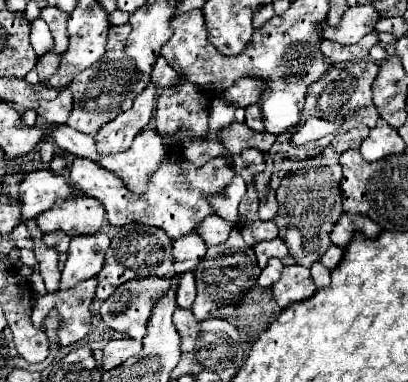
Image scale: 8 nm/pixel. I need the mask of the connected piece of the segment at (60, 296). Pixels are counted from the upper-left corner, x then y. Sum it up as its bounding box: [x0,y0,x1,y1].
[33,280,97,348]

